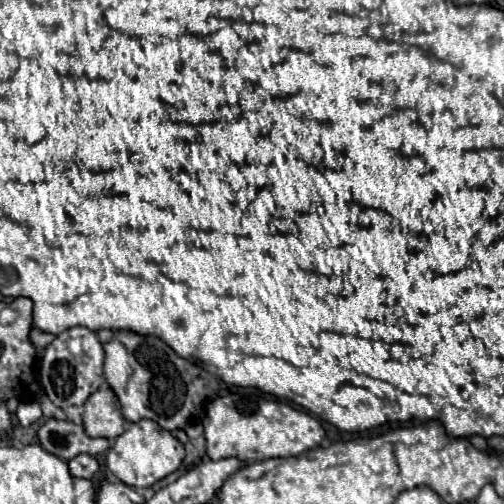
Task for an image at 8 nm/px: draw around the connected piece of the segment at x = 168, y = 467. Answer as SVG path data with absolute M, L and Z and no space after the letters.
M141 420L141 422L131 424L129 430L125 430L115 440L115 444L107 452L105 464L123 484L131 488L149 488L157 480L175 472L181 466L183 456L185 456L183 444L177 438L173 438L171 432L163 430L157 422Z

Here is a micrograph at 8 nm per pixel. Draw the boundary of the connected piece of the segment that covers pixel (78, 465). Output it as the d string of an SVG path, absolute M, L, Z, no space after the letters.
M79 454L79 458L73 458L71 462L67 462L67 466L75 478L91 478L99 468L97 460L89 454Z

